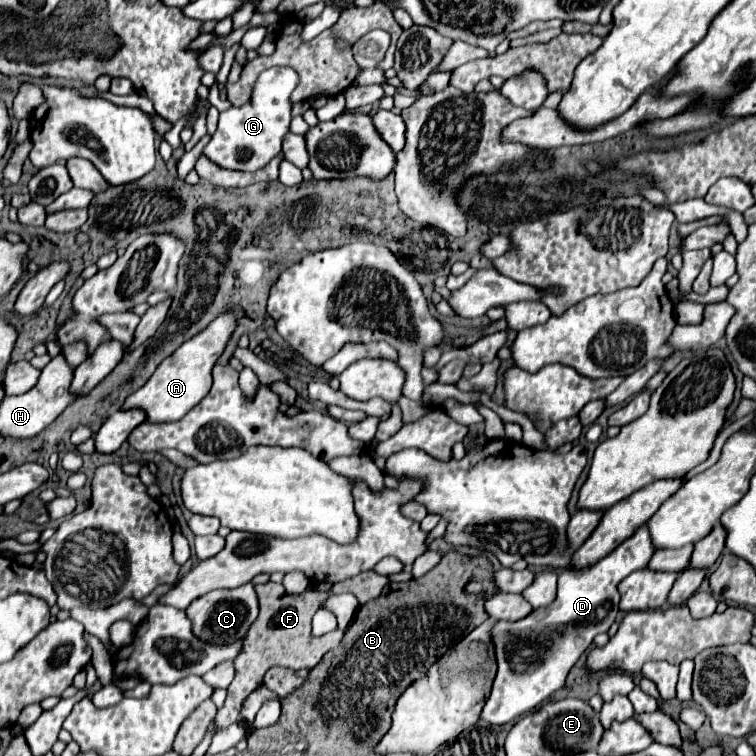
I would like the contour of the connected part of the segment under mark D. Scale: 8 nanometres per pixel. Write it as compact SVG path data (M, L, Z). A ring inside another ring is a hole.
M640 526L628 540L624 540L614 552L604 556L600 562L586 570L564 570L558 576L558 596L550 606L532 610L526 618L516 622L496 620L490 630L498 674L492 686L492 694L486 700L480 722L486 726L506 724L532 708L536 708L542 700L546 700L552 692L560 690L566 682L570 668L584 654L584 650L592 644L592 638L600 632L608 632L618 614L620 594L616 586L634 570L642 570L650 556L654 554L654 546L646 526ZM518 654L534 656L544 654L538 664L530 664L524 672L518 672Z

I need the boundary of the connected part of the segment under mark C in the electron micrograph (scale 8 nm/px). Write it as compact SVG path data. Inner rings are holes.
M248 582L232 590L212 590L210 594L196 598L186 608L186 616L192 622L192 632L196 638L206 640L208 644L216 644L216 646L234 644L246 636L248 628L258 618L258 598L256 598L254 586Z

